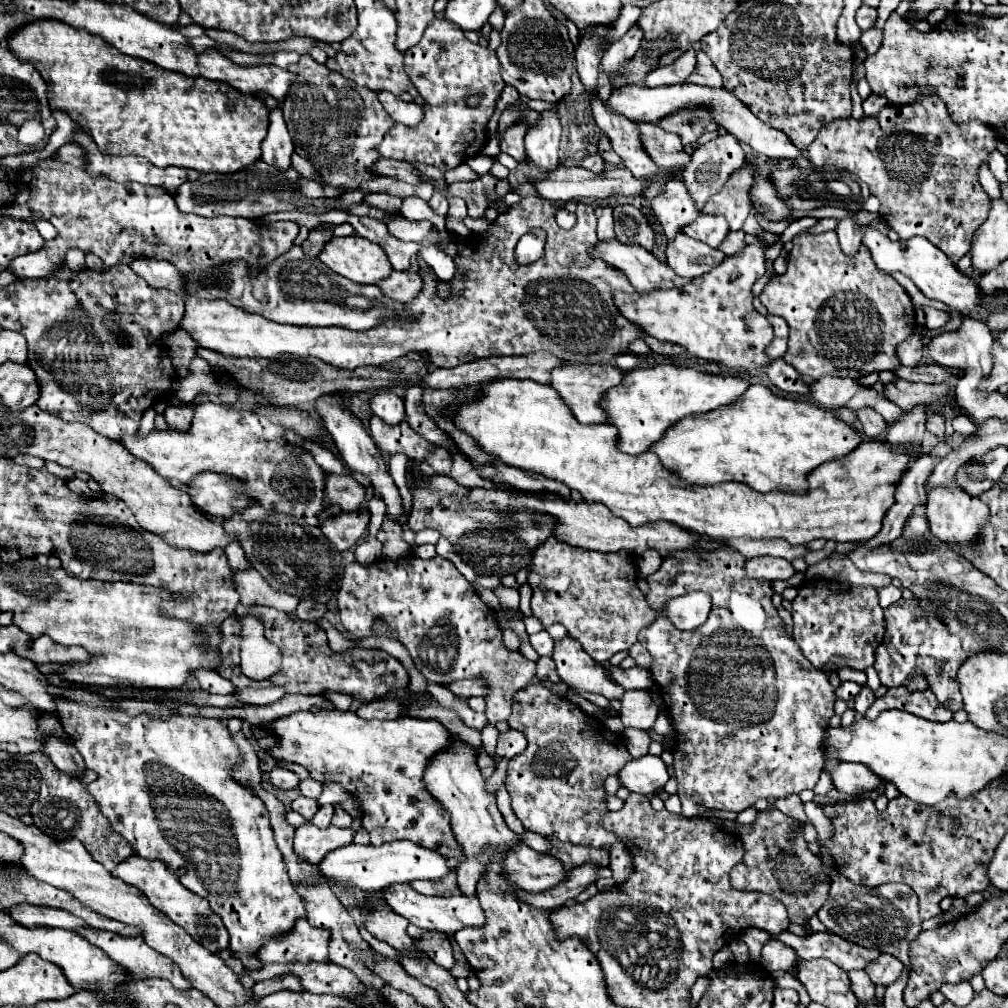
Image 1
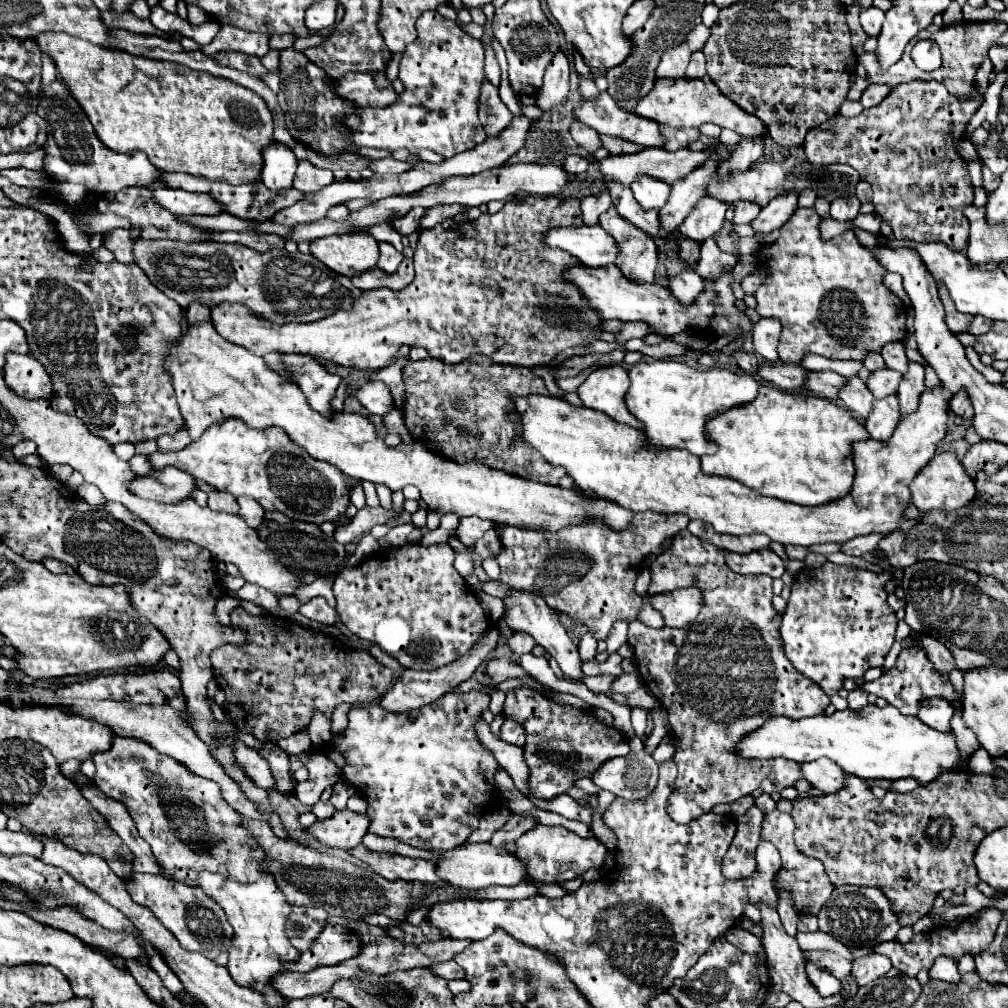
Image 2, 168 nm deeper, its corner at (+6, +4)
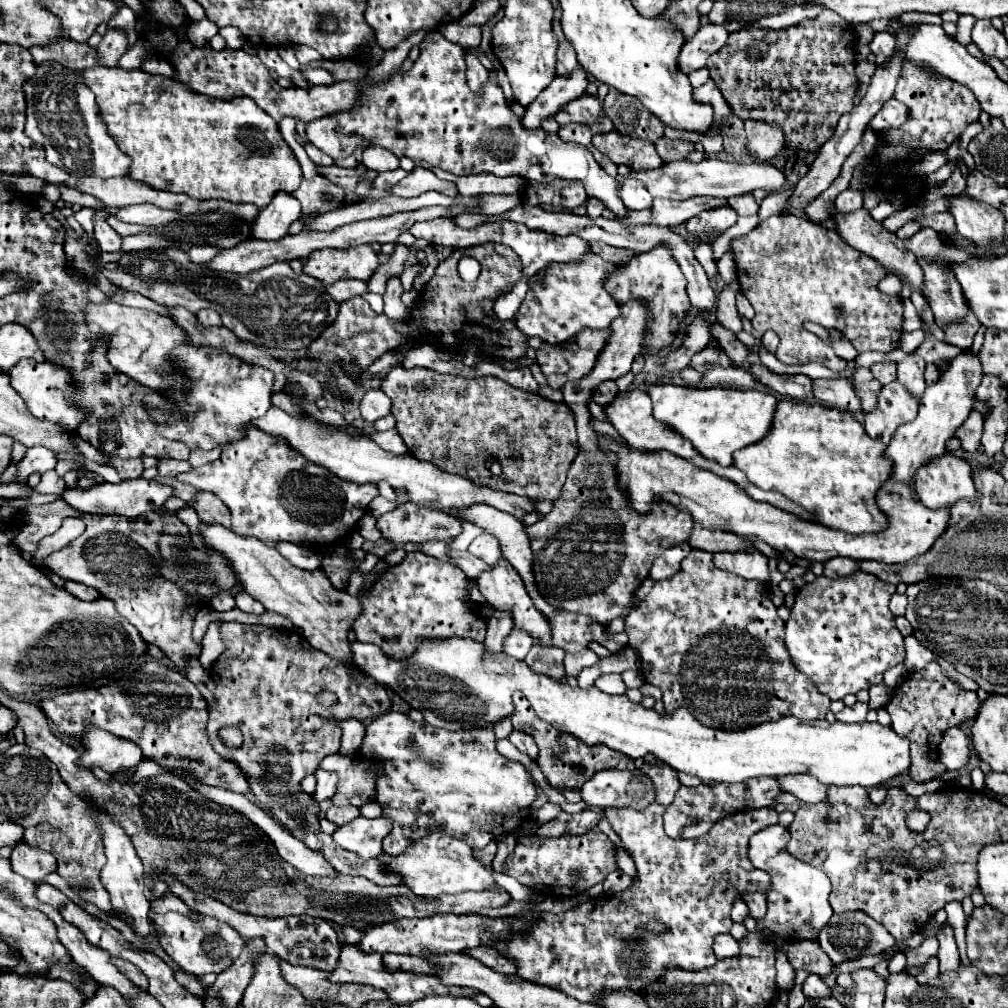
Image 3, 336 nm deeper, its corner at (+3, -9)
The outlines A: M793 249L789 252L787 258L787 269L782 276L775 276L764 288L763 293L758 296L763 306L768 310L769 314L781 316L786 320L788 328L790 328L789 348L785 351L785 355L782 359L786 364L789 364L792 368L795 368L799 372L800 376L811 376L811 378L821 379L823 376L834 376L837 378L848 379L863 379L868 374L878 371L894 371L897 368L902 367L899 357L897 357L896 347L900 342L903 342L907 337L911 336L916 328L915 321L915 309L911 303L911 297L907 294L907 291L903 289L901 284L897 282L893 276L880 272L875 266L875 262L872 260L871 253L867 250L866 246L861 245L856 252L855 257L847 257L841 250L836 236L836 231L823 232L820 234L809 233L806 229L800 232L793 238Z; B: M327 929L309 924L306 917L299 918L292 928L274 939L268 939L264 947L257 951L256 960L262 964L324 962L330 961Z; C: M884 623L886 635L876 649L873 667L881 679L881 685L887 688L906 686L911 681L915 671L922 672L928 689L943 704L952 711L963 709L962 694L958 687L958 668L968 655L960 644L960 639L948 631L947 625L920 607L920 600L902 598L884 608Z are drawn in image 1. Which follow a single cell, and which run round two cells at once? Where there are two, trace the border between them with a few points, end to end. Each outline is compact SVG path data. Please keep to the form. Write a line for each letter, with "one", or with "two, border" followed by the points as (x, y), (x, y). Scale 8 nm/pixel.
A: one
B: one
C: one

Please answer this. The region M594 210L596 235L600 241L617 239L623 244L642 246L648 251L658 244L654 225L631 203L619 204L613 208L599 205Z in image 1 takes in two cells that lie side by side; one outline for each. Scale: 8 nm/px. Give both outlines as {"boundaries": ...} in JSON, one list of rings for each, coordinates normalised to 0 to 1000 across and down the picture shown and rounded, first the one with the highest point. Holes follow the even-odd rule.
{"boundaries":[[[[626,201],[614,202],[607,206],[611,237],[618,242],[637,244],[646,249],[653,242],[649,223],[644,221],[634,206]]],[[[604,204],[589,206],[591,213],[591,233],[595,239],[611,237],[607,206]]]]}

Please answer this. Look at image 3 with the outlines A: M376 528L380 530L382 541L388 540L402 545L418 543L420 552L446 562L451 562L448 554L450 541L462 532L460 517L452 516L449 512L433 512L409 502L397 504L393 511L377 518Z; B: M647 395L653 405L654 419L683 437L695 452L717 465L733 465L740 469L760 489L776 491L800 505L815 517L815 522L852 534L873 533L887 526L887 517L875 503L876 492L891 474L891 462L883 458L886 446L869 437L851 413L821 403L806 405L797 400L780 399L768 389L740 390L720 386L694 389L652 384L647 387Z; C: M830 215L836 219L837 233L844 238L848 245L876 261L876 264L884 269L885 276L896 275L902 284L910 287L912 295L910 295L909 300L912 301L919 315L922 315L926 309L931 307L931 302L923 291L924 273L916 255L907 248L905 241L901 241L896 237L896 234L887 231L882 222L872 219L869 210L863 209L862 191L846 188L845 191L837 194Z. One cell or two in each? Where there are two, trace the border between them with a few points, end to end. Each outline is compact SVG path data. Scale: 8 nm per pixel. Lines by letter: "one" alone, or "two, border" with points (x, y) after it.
A: two, border (420, 544), (430, 539), (443, 540), (448, 544)
B: two, border (780, 399), (775, 404), (765, 434), (756, 442), (736, 450), (732, 454), (733, 464)
C: two, border (834, 207), (839, 213), (862, 209)

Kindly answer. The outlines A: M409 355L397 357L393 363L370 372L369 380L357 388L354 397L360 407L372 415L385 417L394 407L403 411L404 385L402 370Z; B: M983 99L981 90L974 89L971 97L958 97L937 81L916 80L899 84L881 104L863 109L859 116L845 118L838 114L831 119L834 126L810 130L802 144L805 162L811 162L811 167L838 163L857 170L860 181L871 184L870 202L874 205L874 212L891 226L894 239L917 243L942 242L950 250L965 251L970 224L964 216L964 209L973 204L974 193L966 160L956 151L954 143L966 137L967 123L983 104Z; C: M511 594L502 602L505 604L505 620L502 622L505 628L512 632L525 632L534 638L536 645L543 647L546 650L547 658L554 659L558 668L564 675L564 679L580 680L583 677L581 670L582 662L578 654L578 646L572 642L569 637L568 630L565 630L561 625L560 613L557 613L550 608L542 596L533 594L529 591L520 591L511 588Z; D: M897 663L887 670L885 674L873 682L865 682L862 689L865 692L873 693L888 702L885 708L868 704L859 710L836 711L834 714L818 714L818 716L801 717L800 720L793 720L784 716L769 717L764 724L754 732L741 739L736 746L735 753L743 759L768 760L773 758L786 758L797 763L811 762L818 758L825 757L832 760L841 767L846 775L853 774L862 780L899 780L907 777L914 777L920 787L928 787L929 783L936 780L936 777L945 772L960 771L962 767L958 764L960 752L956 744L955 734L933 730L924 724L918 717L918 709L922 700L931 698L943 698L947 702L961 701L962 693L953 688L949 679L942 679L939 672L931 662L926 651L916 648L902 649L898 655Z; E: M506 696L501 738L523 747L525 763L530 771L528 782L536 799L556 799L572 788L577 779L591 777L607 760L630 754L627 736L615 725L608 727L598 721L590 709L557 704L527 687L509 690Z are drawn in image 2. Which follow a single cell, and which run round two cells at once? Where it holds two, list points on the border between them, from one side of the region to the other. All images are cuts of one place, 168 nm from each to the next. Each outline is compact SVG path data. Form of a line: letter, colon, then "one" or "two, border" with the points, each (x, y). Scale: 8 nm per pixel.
A: two, border (369, 380), (379, 380), (389, 389), (394, 406)
B: one
C: one
D: two, border (888, 705), (894, 705), (904, 714), (917, 715)
E: two, border (505, 717), (514, 719), (524, 729), (524, 747)

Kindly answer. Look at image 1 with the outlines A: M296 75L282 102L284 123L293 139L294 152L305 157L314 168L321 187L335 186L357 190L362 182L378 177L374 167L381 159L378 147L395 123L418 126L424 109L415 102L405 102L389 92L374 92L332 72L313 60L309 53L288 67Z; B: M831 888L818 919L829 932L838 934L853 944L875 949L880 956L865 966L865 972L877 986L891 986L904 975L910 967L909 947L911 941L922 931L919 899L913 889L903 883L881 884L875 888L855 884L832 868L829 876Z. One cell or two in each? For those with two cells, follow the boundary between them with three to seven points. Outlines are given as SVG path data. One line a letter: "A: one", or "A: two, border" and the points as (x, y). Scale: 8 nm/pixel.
A: two, border (378, 93), (377, 97), (382, 107), (395, 122)
B: two, border (880, 953), (892, 953), (908, 968)

